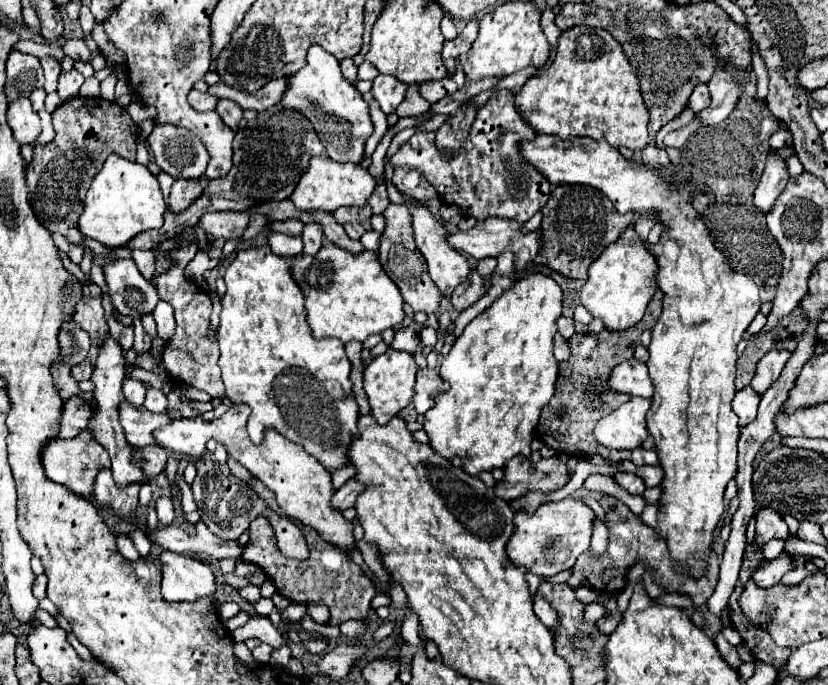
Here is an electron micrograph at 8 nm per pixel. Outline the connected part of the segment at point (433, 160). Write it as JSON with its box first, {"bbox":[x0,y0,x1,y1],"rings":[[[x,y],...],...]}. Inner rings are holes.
{"bbox":[391,90,551,224],"rings":[[[495,90],[477,110],[471,132],[457,150],[439,150],[435,144],[435,132],[421,130],[401,144],[391,158],[391,164],[419,168],[433,184],[439,198],[445,204],[461,206],[463,216],[471,216],[475,220],[497,216],[525,224],[547,204],[551,192],[551,182],[519,156],[519,144],[535,138],[535,134],[537,132],[523,122],[523,116],[519,114],[515,94],[511,90]]]}

